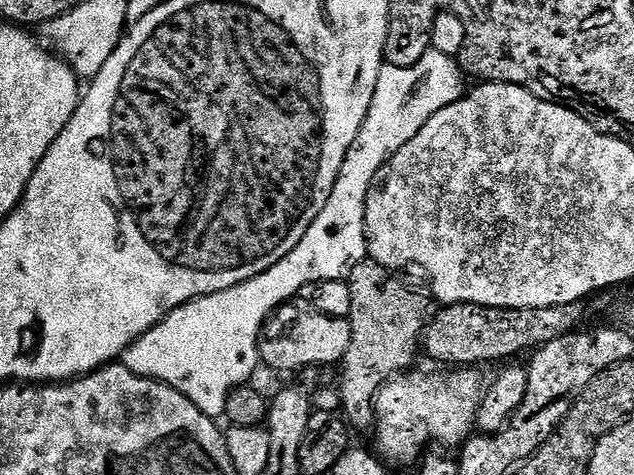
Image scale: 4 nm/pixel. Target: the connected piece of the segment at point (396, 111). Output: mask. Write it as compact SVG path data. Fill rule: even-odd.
M432 48L411 66L383 65L376 80L372 108L368 108L368 116L364 116L364 124L360 124L360 132L356 132L356 140L352 140L352 148L348 148L348 156L344 156L344 164L340 168L340 176L336 176L332 196L328 196L328 204L320 208L320 216L312 220L300 244L296 244L296 248L292 248L292 252L288 252L284 260L280 260L260 276L249 278L239 286L178 306L126 349L124 365L136 376L166 382L176 388L176 392L188 396L188 400L192 400L192 404L196 404L200 412L215 420L221 419L226 413L226 401L230 392L237 386L247 385L253 379L250 377L258 366L258 337L262 334L266 317L277 306L284 305L293 294L294 297L301 295L308 284L324 280L343 280L352 272L357 262L367 261L366 201L368 192L374 187L374 177L393 154L400 152L400 148L404 148L404 144L408 144L408 140L412 140L412 136L416 136L416 132L420 132L420 128L424 128L424 124L428 124L428 120L436 116L436 112L448 108L448 104L460 101L464 93L462 78L464 79L464 70L459 59L444 52L436 52Z

